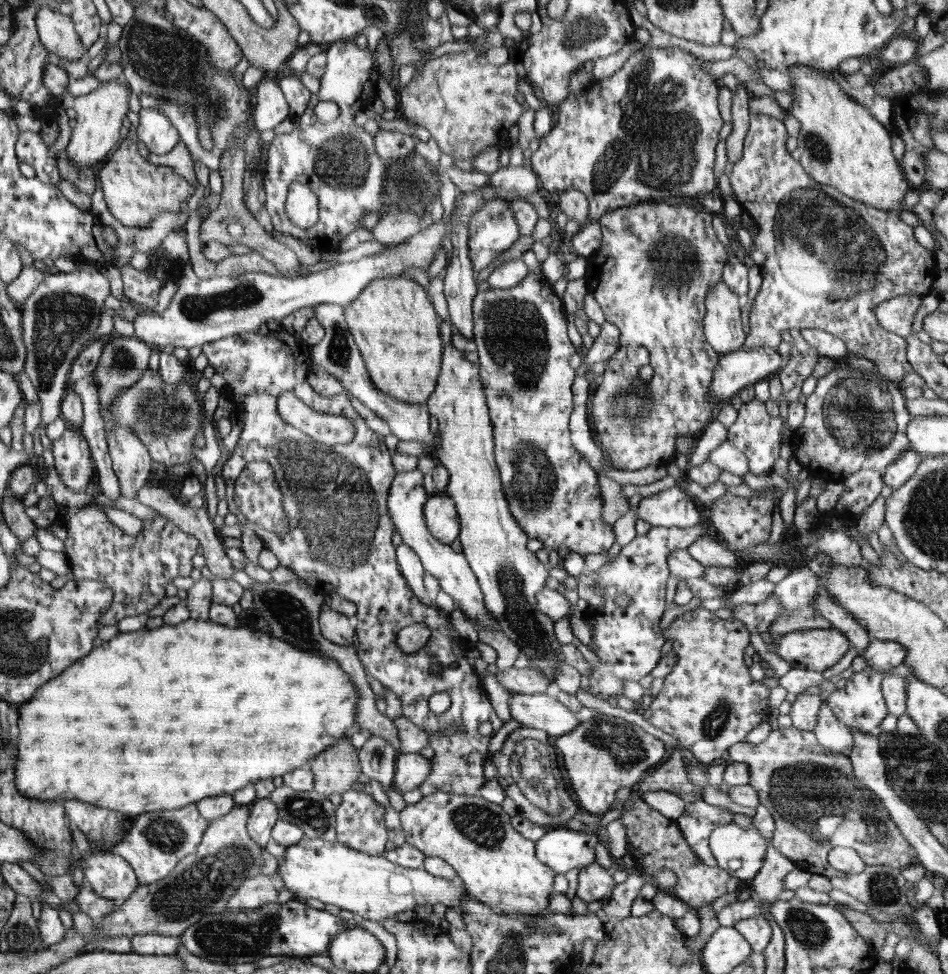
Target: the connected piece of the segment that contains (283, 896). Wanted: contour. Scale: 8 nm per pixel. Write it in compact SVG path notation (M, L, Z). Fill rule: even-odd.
M279 872L272 876L260 874L244 880L236 888L228 901L227 910L254 910L266 904L282 904L292 899L297 900L295 894L284 886Z

